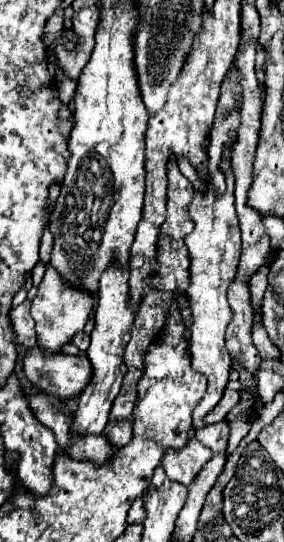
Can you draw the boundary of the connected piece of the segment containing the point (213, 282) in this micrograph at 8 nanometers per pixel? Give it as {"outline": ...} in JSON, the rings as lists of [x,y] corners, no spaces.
{"outline":[[[226,159],[226,163],[222,163],[222,167],[226,167],[226,187],[228,187],[226,195],[222,195],[222,199],[214,199],[208,171],[204,167],[198,167],[198,175],[208,181],[208,193],[206,195],[196,193],[196,199],[190,205],[190,215],[196,223],[196,227],[186,237],[186,247],[188,247],[190,259],[192,259],[192,267],[190,267],[190,305],[192,305],[192,315],[194,315],[192,347],[190,347],[192,369],[202,373],[208,379],[208,391],[206,391],[202,403],[198,403],[198,407],[194,409],[194,429],[204,427],[202,419],[220,401],[220,397],[226,389],[226,383],[228,383],[230,369],[232,369],[230,355],[224,347],[224,343],[226,343],[224,333],[234,315],[228,305],[228,287],[236,275],[236,267],[238,267],[240,253],[242,253],[242,241],[240,241],[238,217],[234,211],[234,177],[232,177],[230,161]]]}

